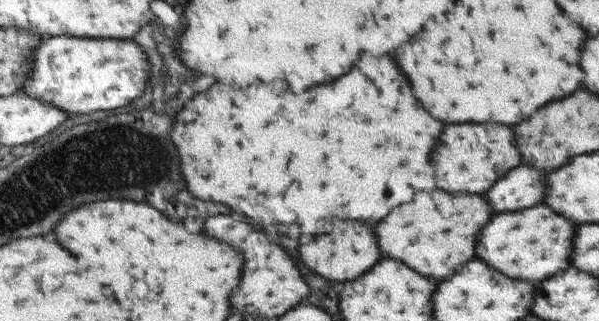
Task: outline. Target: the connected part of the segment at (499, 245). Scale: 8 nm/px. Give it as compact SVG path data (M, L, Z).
M543 203L525 211L496 214L487 223L483 235L479 235L477 257L487 259L487 263L497 267L505 275L527 281L541 281L561 269L571 267L575 231L577 223L561 216L559 212L554 212Z

